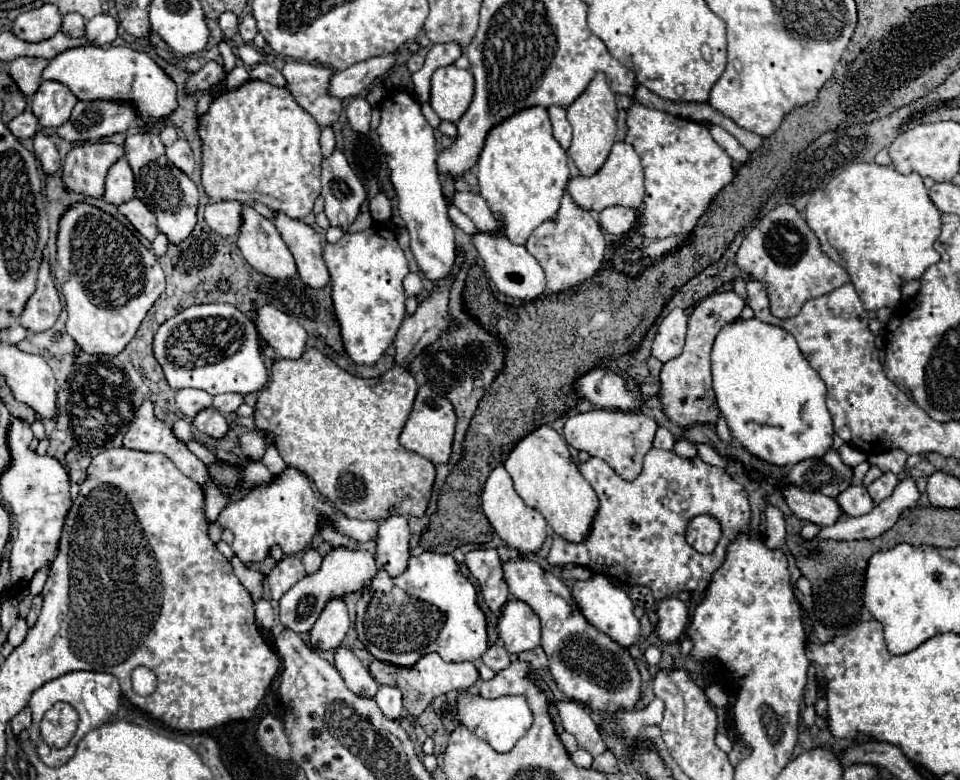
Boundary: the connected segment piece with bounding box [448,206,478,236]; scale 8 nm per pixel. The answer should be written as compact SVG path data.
M450 206L450 208L448 208L448 216L450 216L450 220L452 220L452 222L462 230L462 232L466 232L466 234L470 234L470 236L478 234L474 222L472 222L466 214L462 214L456 206Z

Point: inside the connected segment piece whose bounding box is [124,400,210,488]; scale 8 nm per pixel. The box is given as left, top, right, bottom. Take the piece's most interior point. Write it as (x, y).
(148, 434)

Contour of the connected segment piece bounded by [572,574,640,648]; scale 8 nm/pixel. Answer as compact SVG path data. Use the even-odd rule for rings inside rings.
M594 574L592 580L586 580L586 582L578 580L572 586L572 592L574 592L576 604L578 604L580 612L586 616L588 624L592 624L600 632L608 634L622 648L630 648L630 646L634 646L638 642L638 638L640 638L640 622L632 614L634 602L632 602L632 598L628 596L626 590L622 590L618 586L612 586L612 582L608 578L604 578L602 574Z

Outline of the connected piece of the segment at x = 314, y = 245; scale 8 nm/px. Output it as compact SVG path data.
M276 214L274 224L296 260L300 280L310 288L324 288L330 282L330 274L322 258L320 234L312 226L284 218L284 214Z

